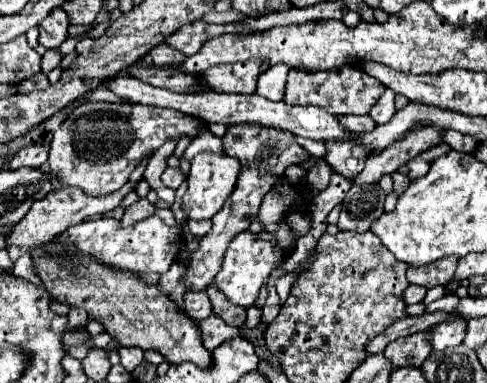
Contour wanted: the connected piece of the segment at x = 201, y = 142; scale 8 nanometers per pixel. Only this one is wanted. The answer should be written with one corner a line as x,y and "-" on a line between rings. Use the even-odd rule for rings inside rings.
199,128
199,134
193,138
193,142
189,144
189,148
185,150
185,158
187,160
193,160
195,154
199,152
215,152
215,154
223,154
223,148
221,148
221,138
213,136
207,128

